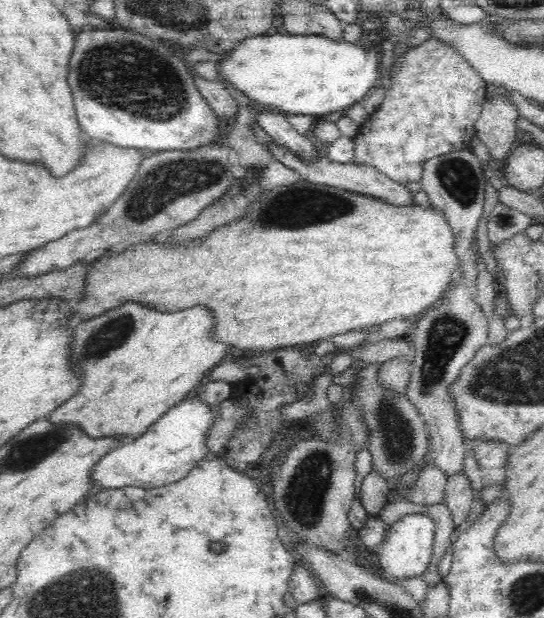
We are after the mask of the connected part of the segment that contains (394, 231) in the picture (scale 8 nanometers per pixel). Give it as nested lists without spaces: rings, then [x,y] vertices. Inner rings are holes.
[[[307,180],[297,181],[291,185],[282,185],[273,190],[264,191],[261,197],[253,201],[249,207],[251,211],[245,213],[243,221],[231,223],[231,225],[221,225],[215,231],[211,231],[207,237],[193,239],[190,243],[164,243],[159,240],[156,243],[155,238],[149,238],[148,241],[130,244],[127,250],[114,251],[108,249],[107,253],[95,261],[89,269],[88,277],[85,279],[85,292],[83,299],[79,299],[79,305],[69,313],[69,319],[75,312],[81,312],[84,319],[91,319],[95,316],[105,313],[107,310],[119,307],[125,302],[137,302],[145,304],[157,311],[174,312],[181,311],[194,305],[207,306],[213,315],[215,315],[215,327],[213,327],[213,336],[221,343],[227,343],[235,346],[240,352],[252,352],[263,350],[275,350],[289,346],[298,346],[299,344],[311,345],[319,339],[325,339],[334,335],[341,335],[347,331],[359,330],[371,325],[378,327],[382,323],[409,317],[420,317],[419,313],[429,310],[443,293],[451,287],[453,273],[459,272],[459,256],[455,252],[455,234],[447,222],[447,216],[441,208],[432,205],[417,205],[409,202],[407,205],[397,206],[389,204],[373,196],[347,191],[328,185],[319,185],[308,182]]]

